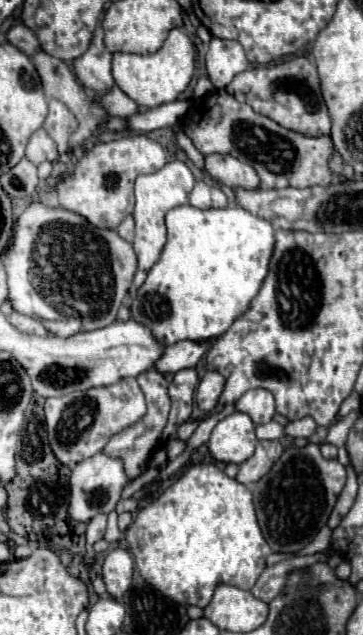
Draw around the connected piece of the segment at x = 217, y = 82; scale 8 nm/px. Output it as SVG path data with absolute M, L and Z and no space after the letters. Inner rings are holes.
M222 38L210 40L206 70L216 88L226 88L238 72L244 72L244 68L248 68L248 60L238 42Z

